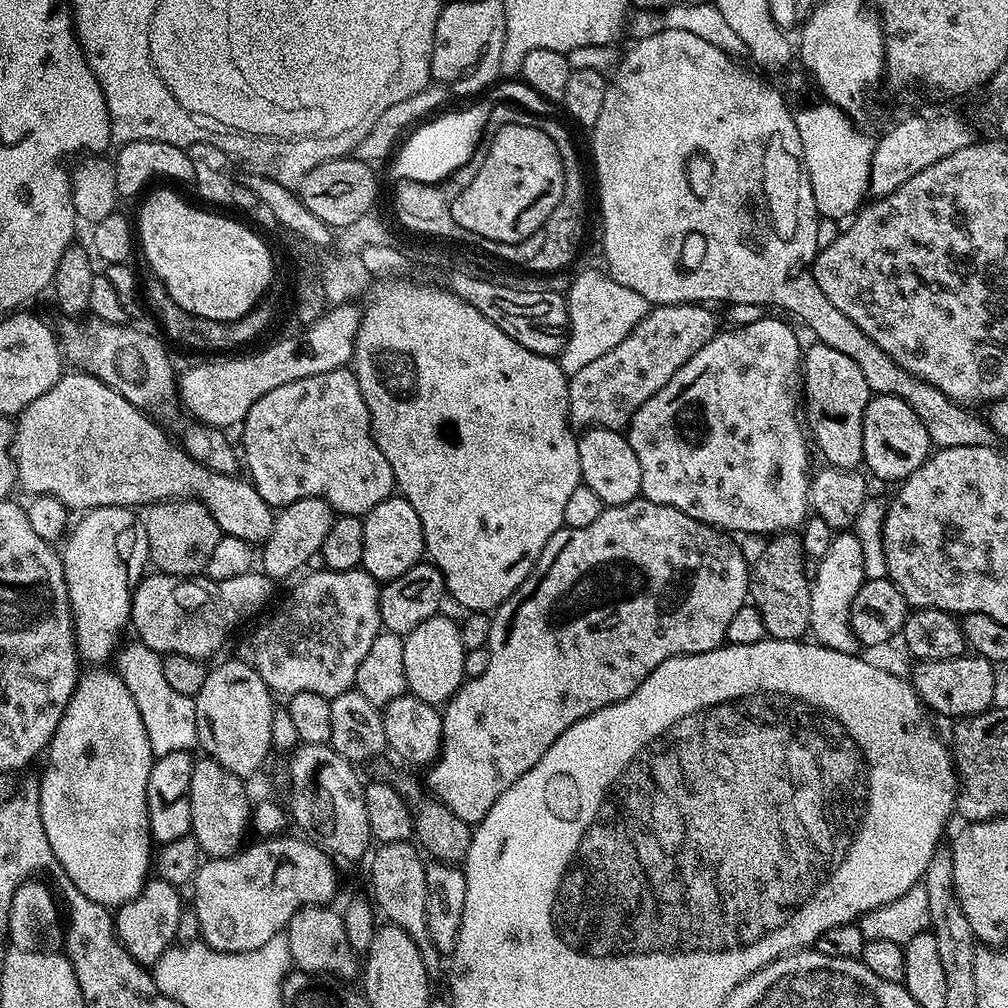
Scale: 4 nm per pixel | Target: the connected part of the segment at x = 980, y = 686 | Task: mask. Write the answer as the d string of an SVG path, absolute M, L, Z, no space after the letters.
M965 654L946 661L922 660L912 665L910 679L912 688L919 694L925 709L937 712L940 716L963 718L982 714L993 707L996 696L997 669L986 658L975 654Z

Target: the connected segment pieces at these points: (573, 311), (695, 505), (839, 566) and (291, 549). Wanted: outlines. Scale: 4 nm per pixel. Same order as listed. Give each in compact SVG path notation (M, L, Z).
M607 271L580 272L576 281L566 291L568 302L568 341L558 357L559 367L571 374L582 370L582 366L594 362L594 358L602 358L606 350L614 350L630 330L650 310L650 305L642 294L634 294L627 286L614 282Z
M771 318L727 330L717 331L713 340L632 415L626 435L642 470L640 496L662 506L674 506L674 510L728 534L791 532L810 515L810 440L801 421L796 421L798 392L792 389L802 372L800 340L786 321Z
M844 530L833 535L830 542L830 550L815 565L816 576L811 577L810 583L810 636L815 643L821 644L824 648L838 650L842 654L856 654L861 651L860 639L854 634L850 626L850 606L854 606L854 597L858 595L858 590L864 585L865 577L863 570L862 544L855 531Z
M302 498L279 509L275 513L272 530L262 545L264 553L261 556L259 553L258 556L262 572L273 582L284 580L287 576L295 577L301 571L299 568L303 564L317 559L322 542L326 542L326 534L330 534L333 519L333 508L322 498Z

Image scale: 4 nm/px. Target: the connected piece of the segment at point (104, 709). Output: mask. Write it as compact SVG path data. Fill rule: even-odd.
M85 671L76 681L76 689L62 714L62 722L58 722L58 730L48 743L47 756L48 765L39 782L42 826L46 826L50 850L54 850L54 858L58 858L70 882L74 882L86 898L115 910L144 889L154 860L154 841L148 831L146 806L146 782L150 782L154 755L142 716L115 671Z

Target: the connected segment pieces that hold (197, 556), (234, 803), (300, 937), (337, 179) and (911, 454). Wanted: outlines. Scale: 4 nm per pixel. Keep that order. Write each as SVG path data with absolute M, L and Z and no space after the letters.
M191 498L162 500L143 513L142 523L146 530L148 559L157 573L181 577L199 577L214 554L222 535L214 514L200 501Z
M200 758L193 763L190 774L190 835L195 838L205 857L228 857L241 851L245 843L244 831L250 828L250 804L248 808L248 788L243 779L218 762Z
M332 906L307 907L298 910L290 918L286 935L290 942L292 963L299 971L315 972L322 976L335 976L345 982L355 981L362 964L358 954L346 938L346 926L343 915Z
M327 160L314 166L314 170L310 170L310 174L302 178L298 186L298 195L301 202L310 210L310 214L322 218L322 222L326 222L329 228L348 228L372 212L372 203L376 200L376 176L372 172L375 172L373 165L364 160Z
M873 395L869 400L864 417L862 418L862 450L864 451L863 467L869 468L880 480L896 480L902 482L918 466L922 466L930 455L930 449L933 447L931 438L927 436L926 428L922 424L918 414L902 398L896 396L878 396Z

